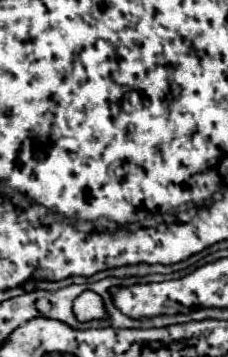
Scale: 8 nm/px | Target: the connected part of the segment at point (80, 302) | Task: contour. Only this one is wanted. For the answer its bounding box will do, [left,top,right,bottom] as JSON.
[74,292,106,322]

